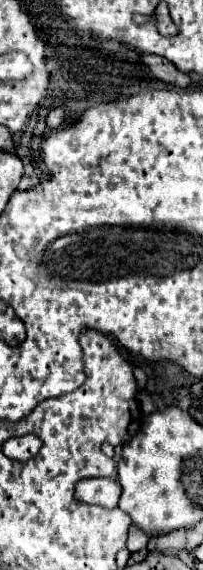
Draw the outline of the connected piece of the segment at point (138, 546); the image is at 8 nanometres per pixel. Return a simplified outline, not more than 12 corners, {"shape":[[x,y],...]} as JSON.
{"shape":[[134,525],[129,528],[126,548],[131,552],[147,547],[149,537]]}

